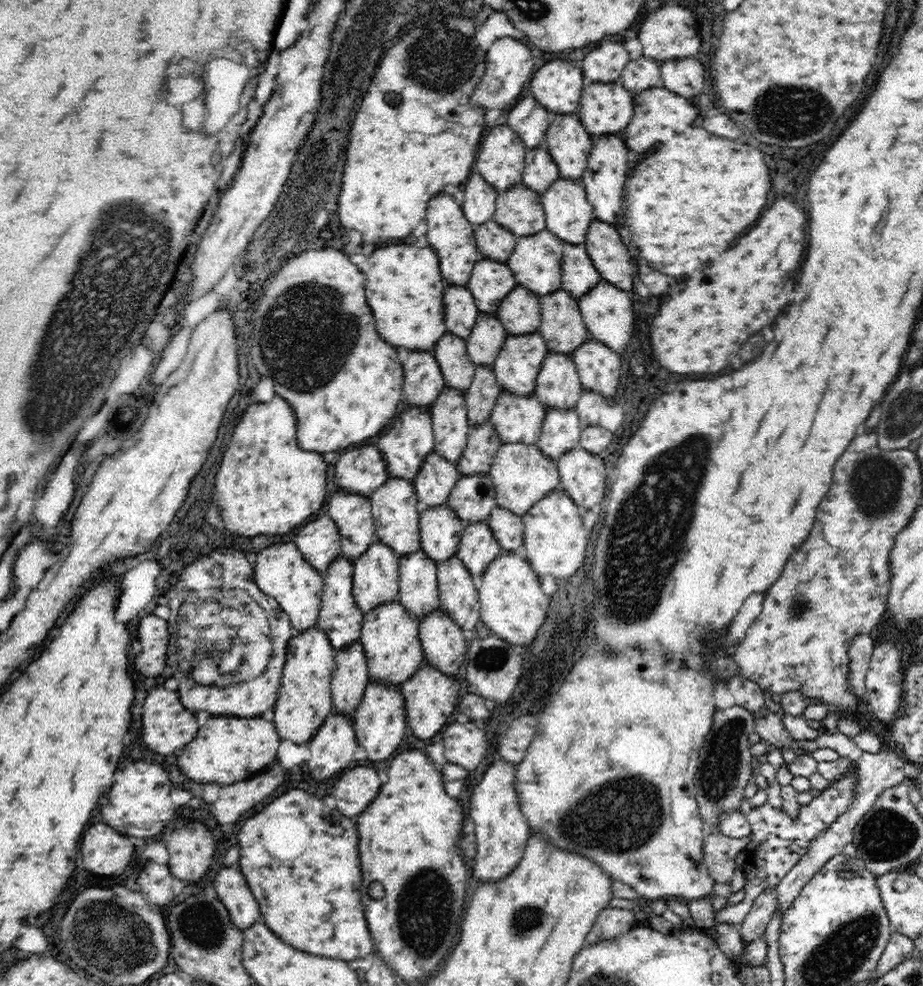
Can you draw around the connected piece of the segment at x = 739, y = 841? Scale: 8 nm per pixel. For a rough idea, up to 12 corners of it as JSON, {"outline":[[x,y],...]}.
{"outline":[[712,833],[703,856],[716,882],[730,882],[746,838]]}

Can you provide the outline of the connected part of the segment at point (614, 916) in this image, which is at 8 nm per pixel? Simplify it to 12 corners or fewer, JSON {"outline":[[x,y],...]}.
{"outline":[[606,907],[599,913],[586,945],[636,928],[632,910]]}

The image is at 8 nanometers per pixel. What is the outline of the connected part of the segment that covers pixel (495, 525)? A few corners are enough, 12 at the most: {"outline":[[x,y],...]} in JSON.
{"outline":[[496,506],[486,519],[502,550],[522,551],[522,515]]}

